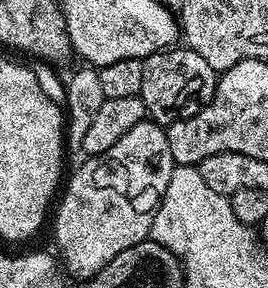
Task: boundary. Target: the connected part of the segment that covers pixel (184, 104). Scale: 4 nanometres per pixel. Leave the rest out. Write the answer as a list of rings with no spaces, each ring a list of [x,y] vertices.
[[[170,47],[160,53],[152,53],[143,60],[140,98],[146,114],[162,127],[175,123],[180,117],[189,116],[213,97],[218,76],[218,70],[207,67],[203,55],[188,47]]]

